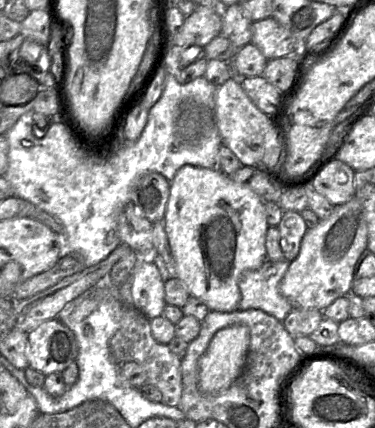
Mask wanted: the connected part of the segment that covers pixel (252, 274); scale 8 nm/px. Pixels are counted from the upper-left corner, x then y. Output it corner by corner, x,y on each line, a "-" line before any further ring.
267,259
259,269
244,272
238,284
241,294
238,310
262,310
282,322
294,308
293,304
281,294
279,288
290,262

